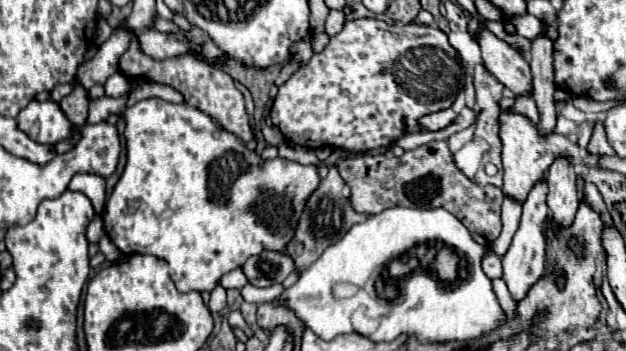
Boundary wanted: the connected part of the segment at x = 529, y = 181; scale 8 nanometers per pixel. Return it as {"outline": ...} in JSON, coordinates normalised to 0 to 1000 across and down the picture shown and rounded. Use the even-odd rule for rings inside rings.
{"outline":[[[812,311],[802,316],[799,328],[799,396],[802,396],[802,464],[805,464],[805,527],[802,544],[808,561],[837,578],[847,538],[859,521],[859,510],[875,487],[875,476],[882,470],[885,453],[891,447],[904,447],[911,464],[927,464],[927,419],[911,402],[901,385],[882,379],[879,390],[859,390],[859,379],[853,379],[853,356],[843,345],[843,333]]]}

